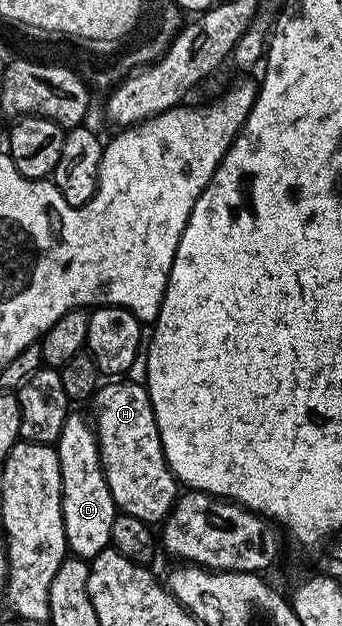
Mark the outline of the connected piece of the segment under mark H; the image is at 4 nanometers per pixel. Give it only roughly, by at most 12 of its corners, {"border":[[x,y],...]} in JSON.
{"border":[[149,389],[91,401],[101,469],[124,515],[160,525],[179,481]]}

